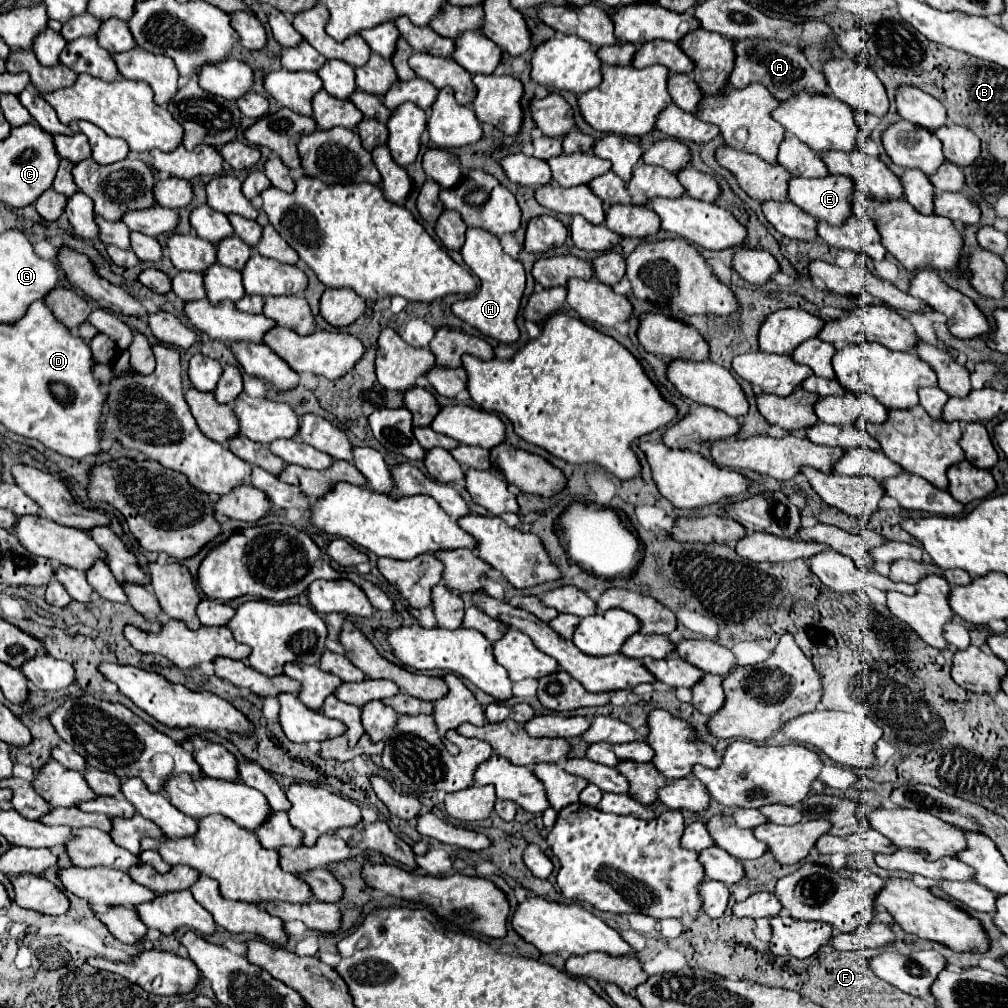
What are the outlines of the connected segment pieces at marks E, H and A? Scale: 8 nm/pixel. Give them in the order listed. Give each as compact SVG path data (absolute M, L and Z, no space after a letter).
M826 176L826 178L792 178L790 180L790 202L794 202L800 210L810 214L816 220L824 220L832 226L842 226L844 220L852 214L852 200L850 196L854 194L854 182L848 176Z
M468 228L466 242L462 246L462 258L466 266L480 278L480 288L472 298L460 300L452 306L452 312L480 330L484 336L494 338L504 344L512 344L520 338L516 316L522 304L524 288L526 288L526 274L524 266L518 260L512 260L500 246L500 240L494 234L488 234L480 228Z
M744 40L734 46L736 50L736 66L730 74L730 84L734 88L746 88L752 82L766 86L778 100L790 100L792 94L808 92L808 94L824 94L826 76L820 70L812 70L806 56L800 50L792 50L792 46L780 46L780 42L760 42L760 40Z

